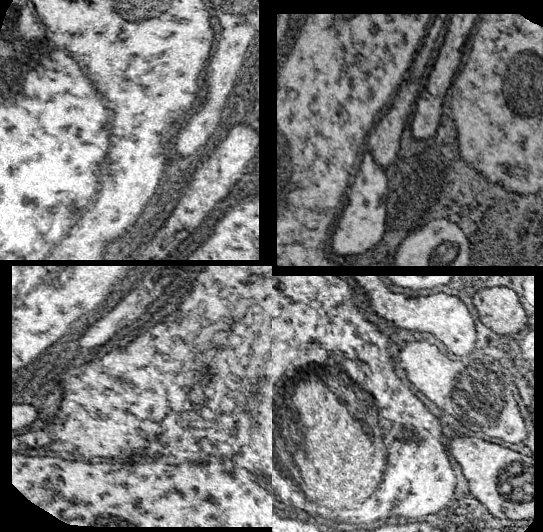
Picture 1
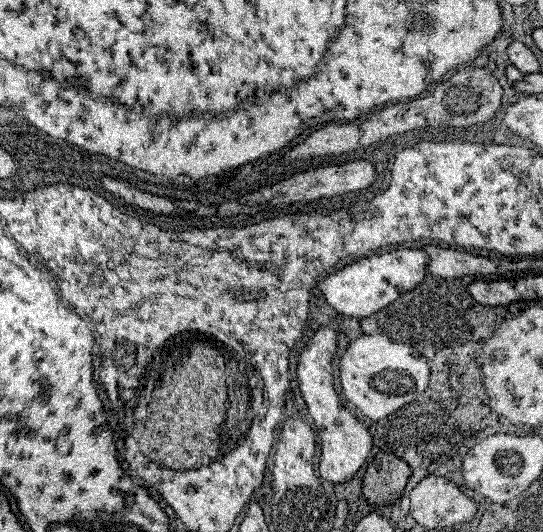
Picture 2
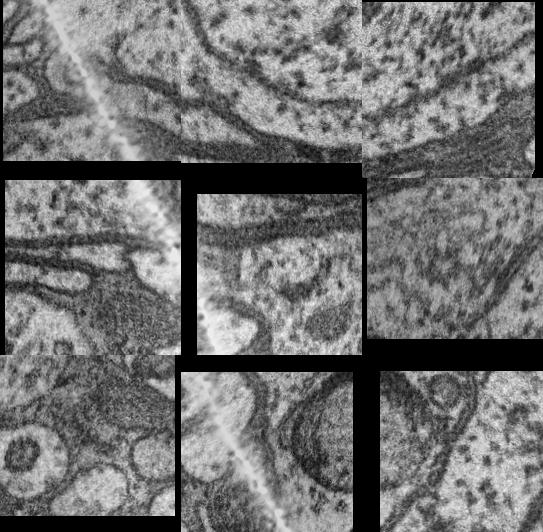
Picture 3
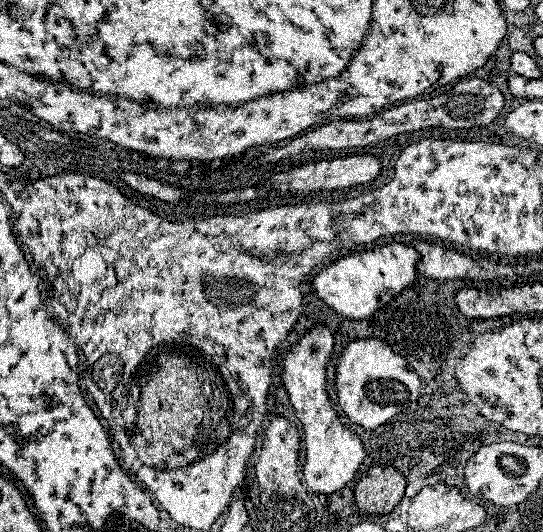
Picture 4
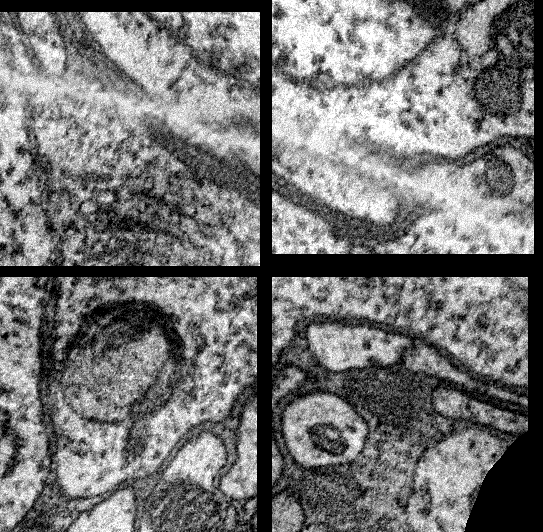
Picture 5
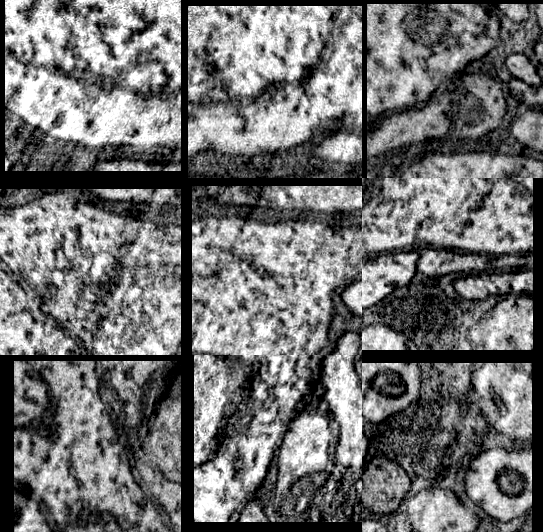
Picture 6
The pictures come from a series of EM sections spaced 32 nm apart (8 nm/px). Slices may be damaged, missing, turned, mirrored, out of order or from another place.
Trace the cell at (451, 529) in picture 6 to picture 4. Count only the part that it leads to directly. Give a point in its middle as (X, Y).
(439, 511)

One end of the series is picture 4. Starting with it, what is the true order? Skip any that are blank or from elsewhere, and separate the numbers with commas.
4, 3, 2, 6, 1, 5

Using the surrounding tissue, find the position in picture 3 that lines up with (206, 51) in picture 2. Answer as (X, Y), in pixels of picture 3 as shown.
(337, 54)

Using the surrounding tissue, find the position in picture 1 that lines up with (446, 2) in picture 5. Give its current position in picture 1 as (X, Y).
(29, 40)

